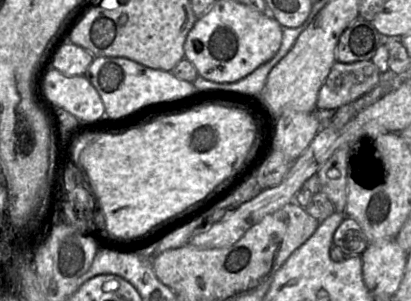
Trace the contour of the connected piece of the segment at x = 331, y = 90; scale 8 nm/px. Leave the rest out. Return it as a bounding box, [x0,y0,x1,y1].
[317,60,380,110]

